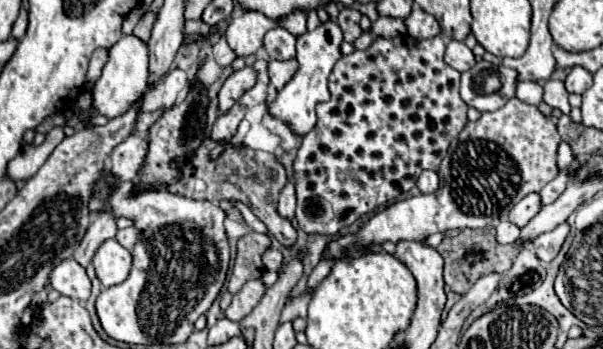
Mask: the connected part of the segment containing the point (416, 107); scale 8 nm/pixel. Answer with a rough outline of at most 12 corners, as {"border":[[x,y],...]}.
{"border":[[440,35],[344,55],[294,159],[332,237],[468,123]]}

